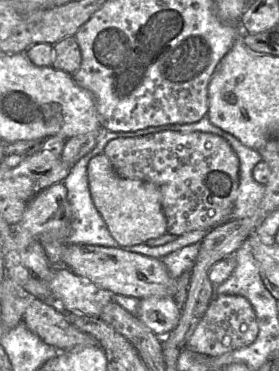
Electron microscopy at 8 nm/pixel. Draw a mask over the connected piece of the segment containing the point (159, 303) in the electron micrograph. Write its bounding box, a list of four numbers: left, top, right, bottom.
[135,296,181,337]

